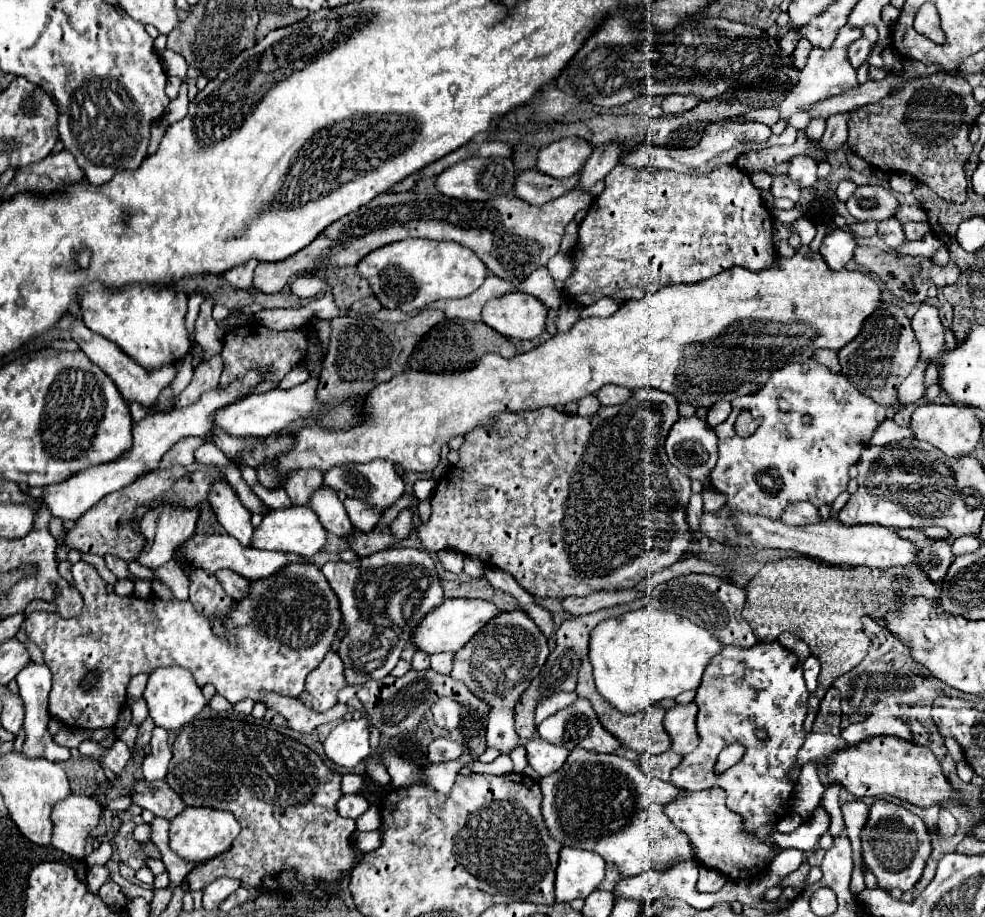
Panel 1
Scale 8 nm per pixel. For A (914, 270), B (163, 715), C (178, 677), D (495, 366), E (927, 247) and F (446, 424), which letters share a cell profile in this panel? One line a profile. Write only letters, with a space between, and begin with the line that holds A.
A
B C
D F
E

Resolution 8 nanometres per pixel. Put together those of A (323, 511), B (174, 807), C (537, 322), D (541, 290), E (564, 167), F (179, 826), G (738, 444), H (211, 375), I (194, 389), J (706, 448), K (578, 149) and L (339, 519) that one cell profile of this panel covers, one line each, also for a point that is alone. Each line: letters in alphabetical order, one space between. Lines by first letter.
A L
B
C
D
E K
F
G
H I
J

